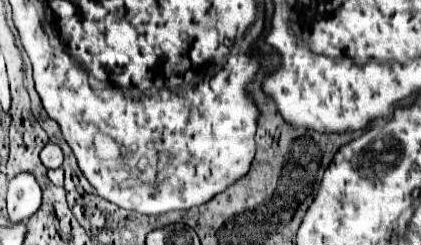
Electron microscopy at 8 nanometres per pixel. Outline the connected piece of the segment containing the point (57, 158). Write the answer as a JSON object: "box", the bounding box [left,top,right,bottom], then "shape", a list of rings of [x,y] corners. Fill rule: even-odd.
{"box":[41,142,63,168],"shape":[[[47,142],[45,148],[41,150],[41,162],[47,166],[47,168],[59,168],[63,164],[63,150],[53,144],[53,142]]]}

